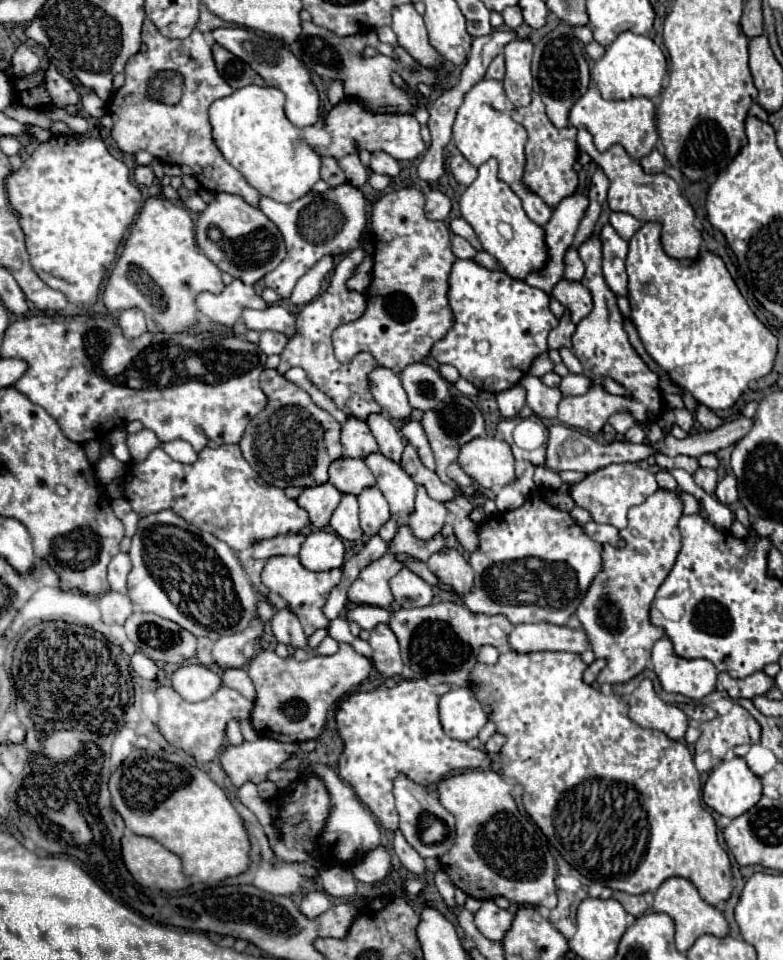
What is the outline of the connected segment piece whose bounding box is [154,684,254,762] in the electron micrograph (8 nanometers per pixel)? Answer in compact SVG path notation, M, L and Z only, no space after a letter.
M162 684L156 688L156 700L158 700L158 728L164 734L164 738L190 754L196 762L212 762L218 758L222 740L224 740L224 728L232 718L250 718L252 702L246 700L240 692L222 686L212 698L202 702L186 702L170 684Z

